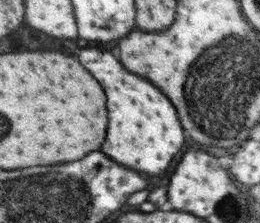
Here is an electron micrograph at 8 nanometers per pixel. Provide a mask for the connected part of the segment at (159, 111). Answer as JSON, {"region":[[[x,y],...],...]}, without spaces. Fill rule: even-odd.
{"region":[[[81,49],[79,59],[89,71],[93,71],[93,77],[105,87],[105,95],[109,95],[109,139],[101,143],[101,151],[105,151],[115,163],[147,175],[159,175],[167,169],[167,163],[185,141],[171,103],[143,77],[125,71],[109,51]]]}

